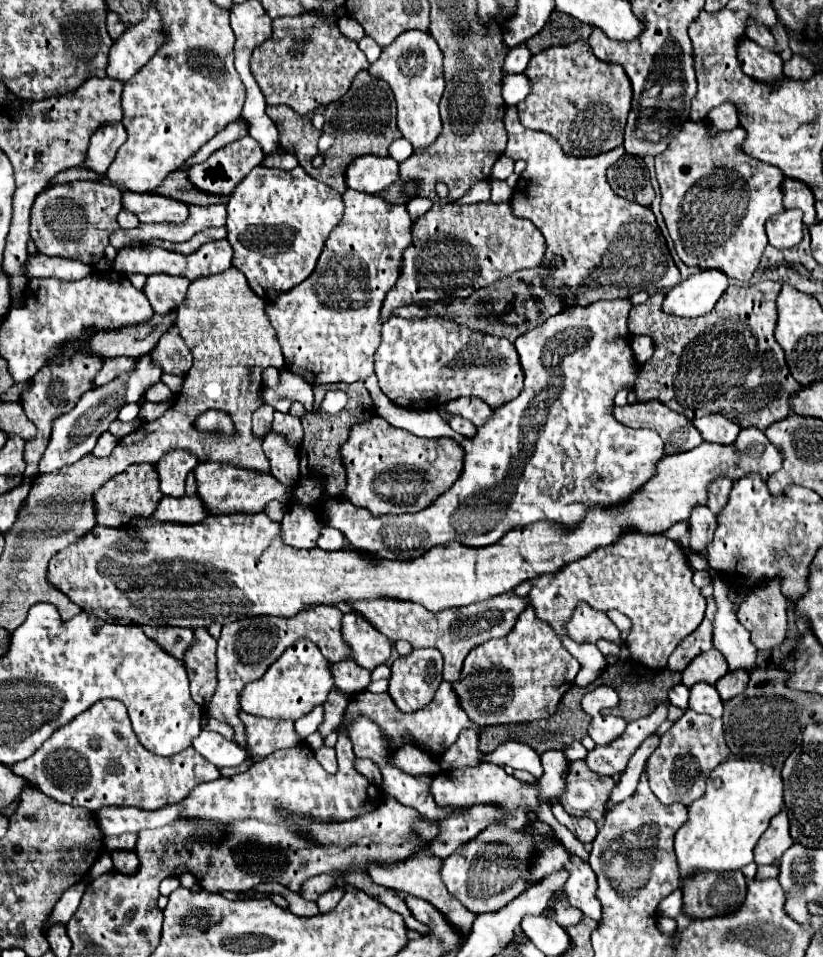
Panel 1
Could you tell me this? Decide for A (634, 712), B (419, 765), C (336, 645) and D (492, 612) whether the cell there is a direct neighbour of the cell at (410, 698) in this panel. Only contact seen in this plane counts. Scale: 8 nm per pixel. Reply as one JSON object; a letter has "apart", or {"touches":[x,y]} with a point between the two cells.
{"A":"apart","B":"apart","C":"apart","D":{"touches":[439,652]}}

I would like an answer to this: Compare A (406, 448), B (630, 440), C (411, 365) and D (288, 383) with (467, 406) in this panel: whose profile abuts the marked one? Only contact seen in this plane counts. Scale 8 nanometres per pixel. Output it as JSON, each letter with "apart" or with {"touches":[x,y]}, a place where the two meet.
{"A":"apart","B":{"touches":[441,414]},"C":{"touches":[467,396]},"D":"apart"}

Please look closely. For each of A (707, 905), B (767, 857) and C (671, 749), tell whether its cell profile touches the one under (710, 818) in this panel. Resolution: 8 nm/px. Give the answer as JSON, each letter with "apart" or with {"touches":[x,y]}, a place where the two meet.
{"A":{"touches":[710,870]},"B":{"touches":[764,832]},"C":{"touches":[706,780]}}

